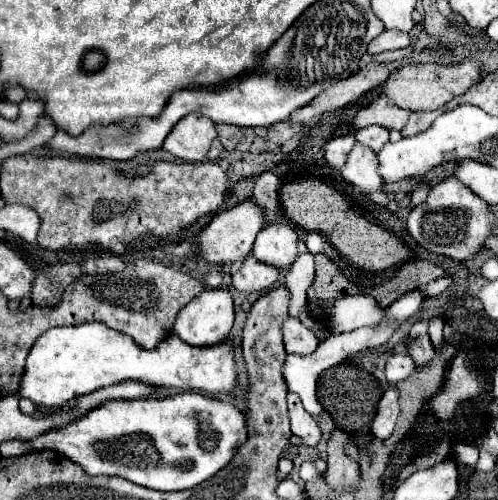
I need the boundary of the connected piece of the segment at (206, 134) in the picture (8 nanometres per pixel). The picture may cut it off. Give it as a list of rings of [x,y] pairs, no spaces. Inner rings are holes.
[[[188,114],[184,116],[174,128],[172,132],[166,136],[164,140],[164,150],[170,152],[172,156],[186,160],[186,162],[202,162],[206,158],[206,152],[210,148],[210,142],[216,138],[216,126],[212,120],[202,118],[202,114]]]

